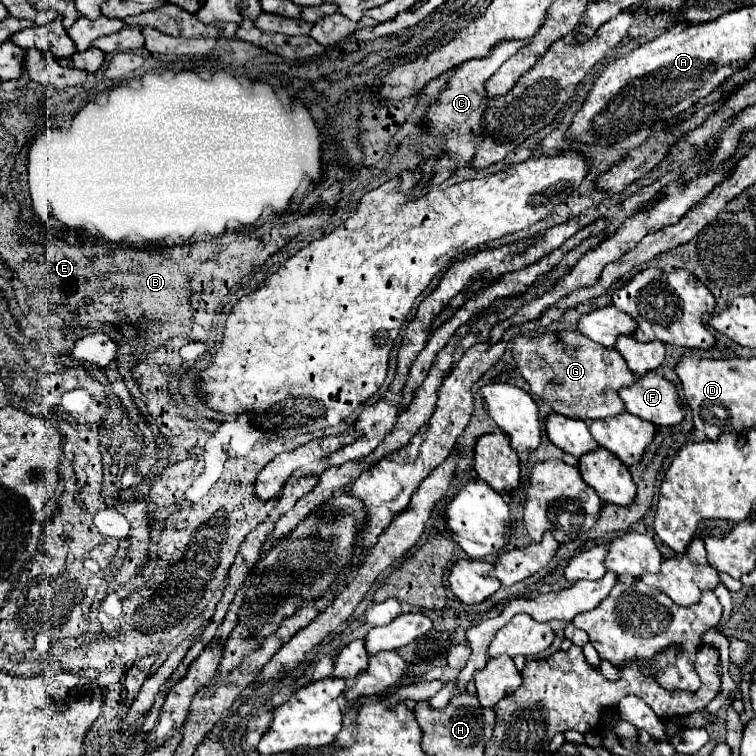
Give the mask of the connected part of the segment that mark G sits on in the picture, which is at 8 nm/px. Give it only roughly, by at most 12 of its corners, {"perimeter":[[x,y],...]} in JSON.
{"perimeter":[[578,331],[518,335],[534,395],[586,423],[626,411],[638,381]]}

